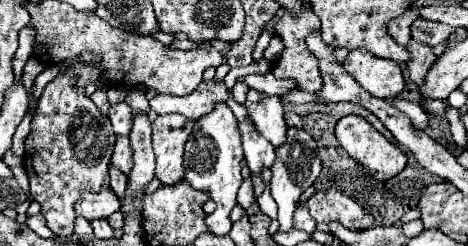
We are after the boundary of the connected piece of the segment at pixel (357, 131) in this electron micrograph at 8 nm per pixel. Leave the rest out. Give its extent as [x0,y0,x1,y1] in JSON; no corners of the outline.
[335,114,407,180]

